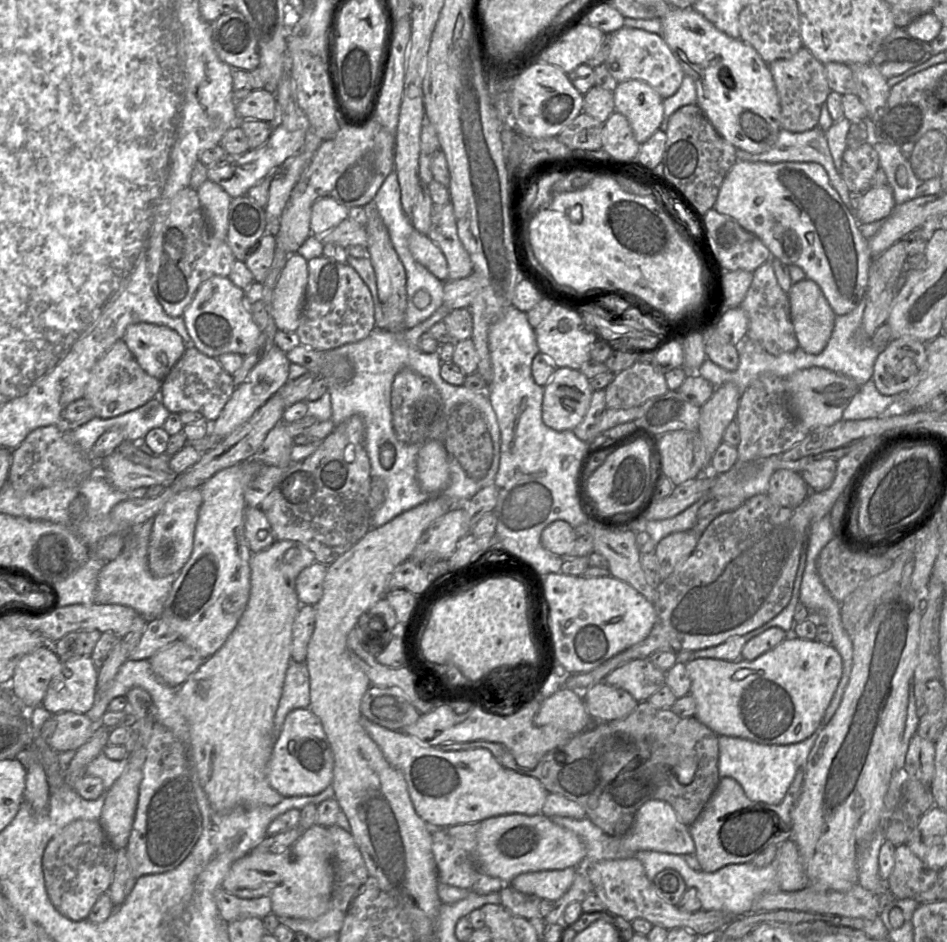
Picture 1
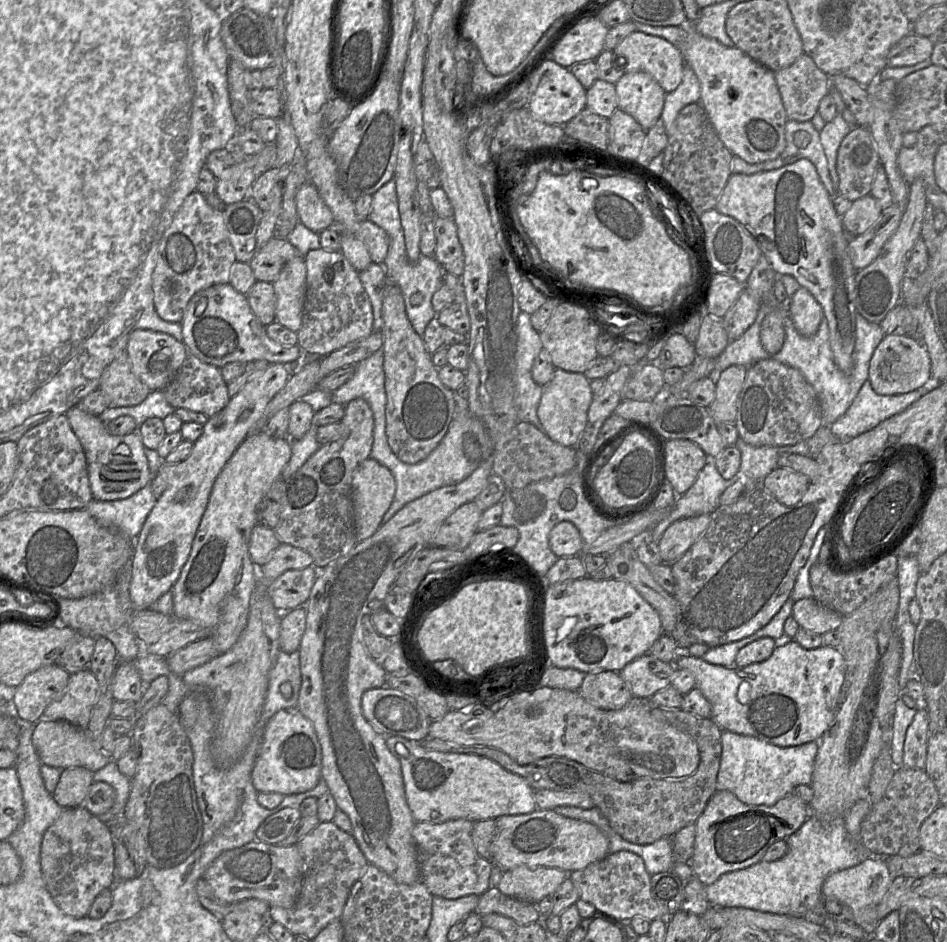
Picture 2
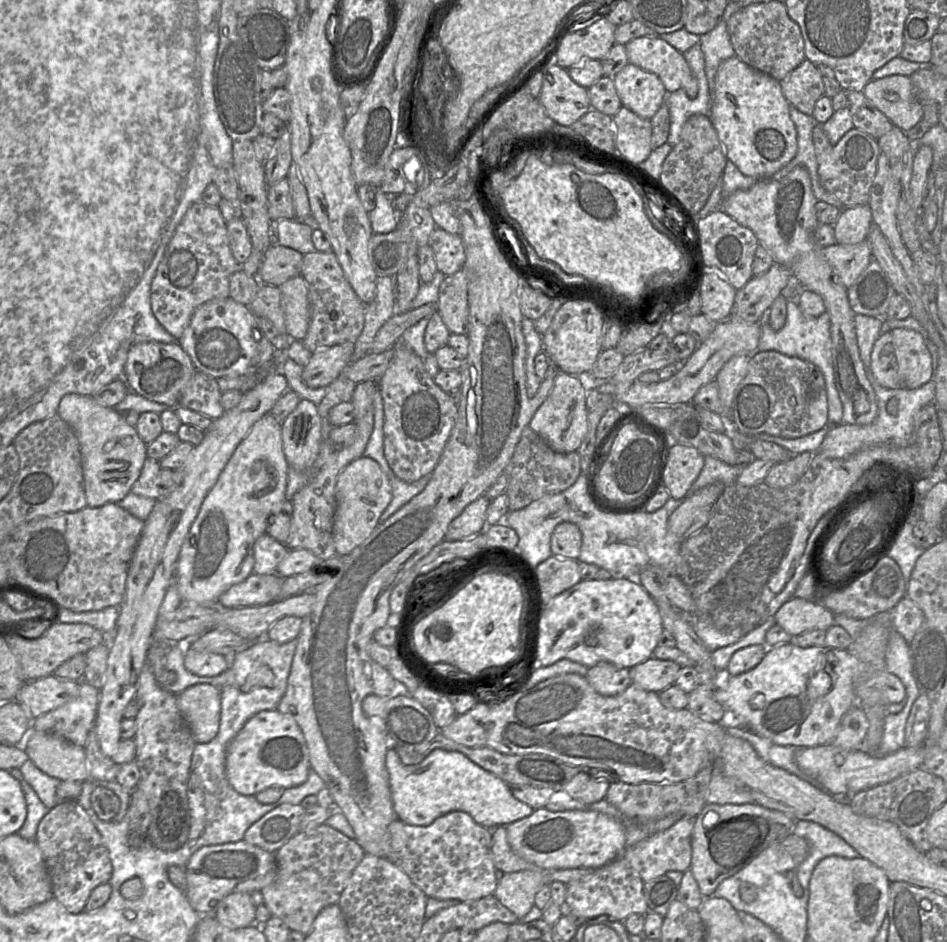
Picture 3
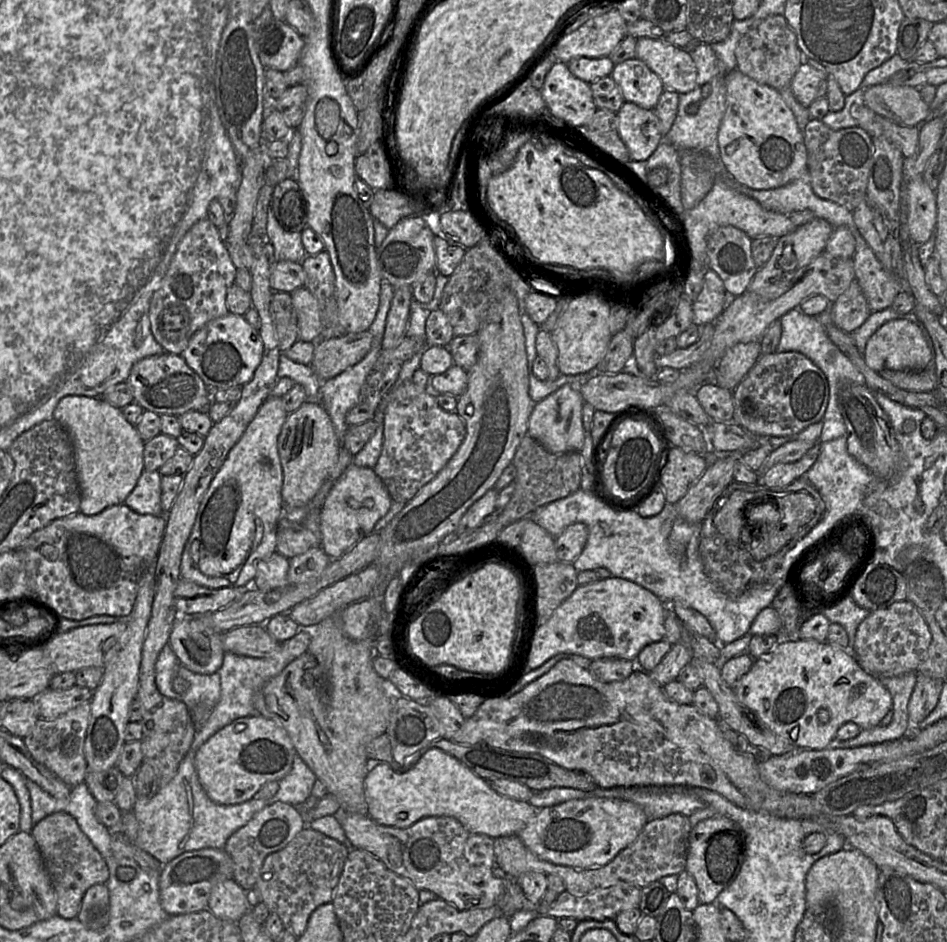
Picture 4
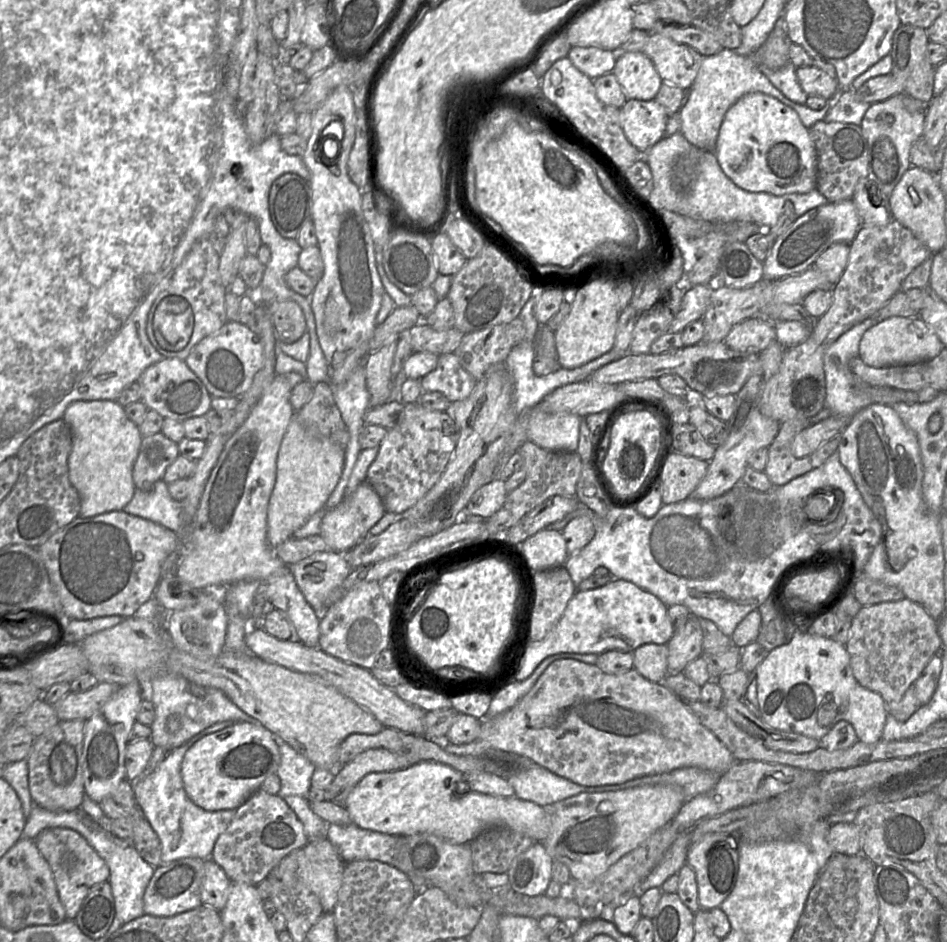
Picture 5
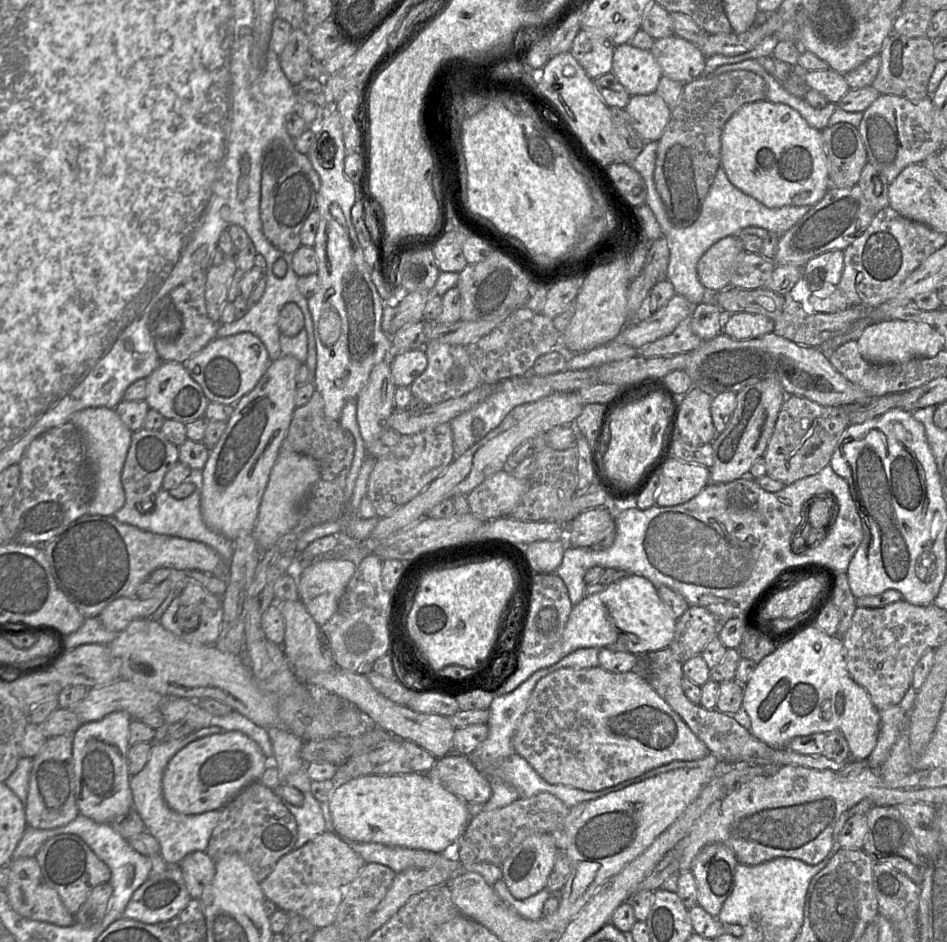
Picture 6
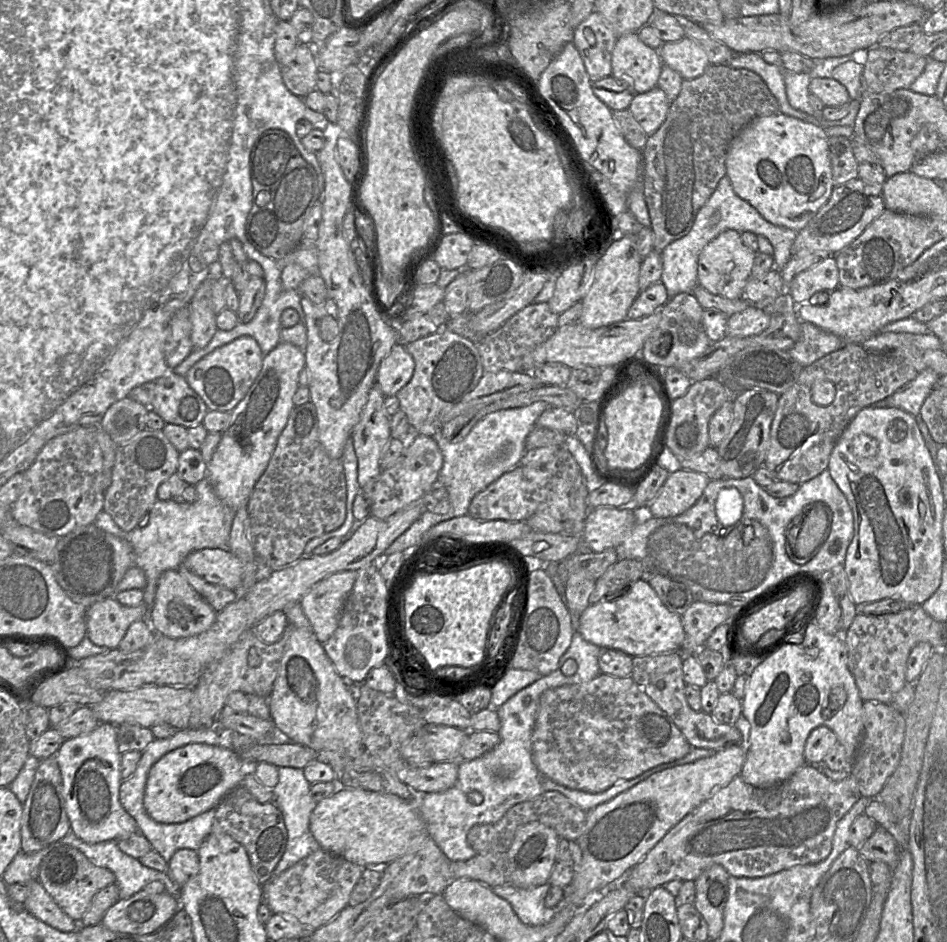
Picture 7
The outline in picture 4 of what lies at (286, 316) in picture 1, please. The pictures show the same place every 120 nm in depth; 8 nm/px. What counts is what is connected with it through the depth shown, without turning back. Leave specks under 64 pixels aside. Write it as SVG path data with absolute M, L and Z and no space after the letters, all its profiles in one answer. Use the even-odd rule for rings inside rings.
M302 286L291 292L291 298L297 315L299 340L305 342L319 341L321 321L316 297Z

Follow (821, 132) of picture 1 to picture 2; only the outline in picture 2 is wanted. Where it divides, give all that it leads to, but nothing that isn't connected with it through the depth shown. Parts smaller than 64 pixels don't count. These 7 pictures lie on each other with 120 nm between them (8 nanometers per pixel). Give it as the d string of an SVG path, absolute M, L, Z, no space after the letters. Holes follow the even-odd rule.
M819 112L814 115L811 121L797 122L794 120L787 120L787 123L785 125L786 146L783 152L776 159L757 164L749 164L740 157L733 155L731 160L731 173L752 175L759 172L779 169L781 167L790 165L800 159L808 159L815 166L820 181L827 190L831 199L838 197L841 194L839 193L839 191L836 191L833 186L828 169L827 158L825 156L824 149L820 141L820 132L822 131L825 124L826 123L820 116Z

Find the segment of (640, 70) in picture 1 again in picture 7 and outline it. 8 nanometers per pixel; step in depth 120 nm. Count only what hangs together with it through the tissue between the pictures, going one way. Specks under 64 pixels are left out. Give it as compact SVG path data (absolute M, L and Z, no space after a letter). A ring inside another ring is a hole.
M692 39L663 43L659 54L664 65L678 72L684 80L701 76L710 66L705 51Z

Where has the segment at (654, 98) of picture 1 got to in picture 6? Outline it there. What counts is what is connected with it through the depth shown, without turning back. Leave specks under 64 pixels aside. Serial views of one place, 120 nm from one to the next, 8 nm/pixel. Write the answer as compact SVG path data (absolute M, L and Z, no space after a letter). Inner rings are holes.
M624 43L615 46L612 72L630 96L656 91L662 70L650 50Z

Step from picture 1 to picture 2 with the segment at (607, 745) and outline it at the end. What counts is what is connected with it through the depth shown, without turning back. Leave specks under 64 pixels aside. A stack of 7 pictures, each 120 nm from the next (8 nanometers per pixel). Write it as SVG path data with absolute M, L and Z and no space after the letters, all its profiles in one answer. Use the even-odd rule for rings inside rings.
M654 706L651 714L654 718L677 728L694 739L698 746L700 762L692 775L684 779L664 780L645 777L620 782L563 756L548 756L526 765L520 765L502 750L494 747L463 746L433 738L427 738L421 743L425 749L431 751L475 754L491 759L504 769L526 779L534 790L586 793L616 833L631 843L643 845L653 843L662 837L671 838L683 827L695 824L716 791L722 751L721 733L723 730L712 719L695 716L681 708L669 709L660 706Z

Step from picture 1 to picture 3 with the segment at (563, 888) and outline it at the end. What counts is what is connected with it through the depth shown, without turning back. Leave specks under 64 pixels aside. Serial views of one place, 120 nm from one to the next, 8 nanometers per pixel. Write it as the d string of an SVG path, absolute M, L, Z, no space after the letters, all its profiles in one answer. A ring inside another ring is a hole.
M536 871L505 873L498 881L494 895L521 919L532 909L536 893L546 883L543 875Z

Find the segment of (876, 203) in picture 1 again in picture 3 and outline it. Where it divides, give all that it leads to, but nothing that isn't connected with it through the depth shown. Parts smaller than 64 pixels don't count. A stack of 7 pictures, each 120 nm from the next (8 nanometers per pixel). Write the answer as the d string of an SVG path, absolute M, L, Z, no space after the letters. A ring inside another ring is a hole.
M868 204L842 209L833 225L836 244L860 243L867 238L872 224L872 213Z

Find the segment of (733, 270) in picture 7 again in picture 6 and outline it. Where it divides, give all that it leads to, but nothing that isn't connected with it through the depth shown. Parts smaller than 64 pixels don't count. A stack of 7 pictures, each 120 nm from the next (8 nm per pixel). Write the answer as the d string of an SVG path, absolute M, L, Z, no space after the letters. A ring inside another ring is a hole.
M727 236L713 244L702 255L697 264L697 274L708 293L730 287L736 258L743 250L739 237Z

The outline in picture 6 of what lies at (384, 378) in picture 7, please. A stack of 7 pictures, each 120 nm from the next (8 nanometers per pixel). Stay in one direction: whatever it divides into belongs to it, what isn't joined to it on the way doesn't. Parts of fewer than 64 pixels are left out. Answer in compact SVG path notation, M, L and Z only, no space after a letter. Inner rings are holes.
M414 349L389 358L390 371L396 387L410 387L427 367L424 349Z

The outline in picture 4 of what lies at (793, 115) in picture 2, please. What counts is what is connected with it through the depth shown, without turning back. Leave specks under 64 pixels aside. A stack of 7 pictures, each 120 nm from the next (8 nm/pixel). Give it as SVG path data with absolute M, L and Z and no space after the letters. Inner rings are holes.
M803 62L790 82L790 90L796 100L808 108L810 104L821 97L826 97L827 74Z

